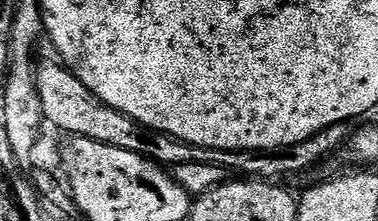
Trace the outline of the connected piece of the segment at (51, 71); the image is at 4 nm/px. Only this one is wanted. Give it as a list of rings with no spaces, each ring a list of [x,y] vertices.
[[[46,60],[37,65],[37,83],[40,102],[43,103],[43,117],[45,123],[51,124],[54,128],[66,132],[67,137],[79,136],[80,138],[92,138],[96,142],[104,142],[108,146],[116,146],[120,150],[132,150],[132,154],[140,154],[145,160],[152,160],[155,164],[173,166],[175,164],[187,164],[188,162],[200,162],[200,166],[220,166],[228,174],[237,174],[242,178],[253,178],[255,180],[268,180],[271,182],[286,182],[289,176],[300,176],[304,172],[310,172],[317,164],[322,164],[333,152],[338,152],[347,147],[352,135],[352,128],[349,123],[328,126],[320,130],[320,134],[312,134],[304,142],[296,142],[296,146],[276,146],[276,150],[212,150],[204,146],[192,146],[188,142],[178,140],[174,136],[164,134],[160,130],[154,130],[128,118],[120,110],[108,106],[88,88],[80,78],[76,78],[69,68],[61,63]]]

